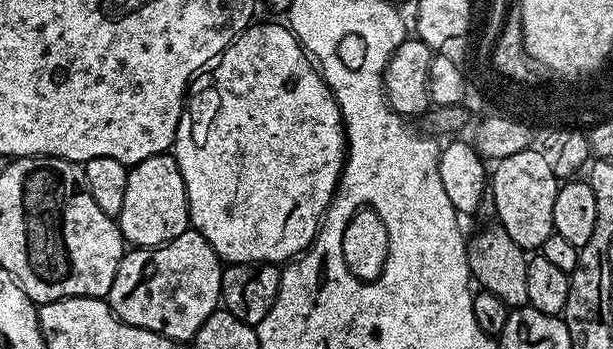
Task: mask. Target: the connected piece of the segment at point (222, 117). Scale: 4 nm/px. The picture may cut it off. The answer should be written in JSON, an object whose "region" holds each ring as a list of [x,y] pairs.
{"region":[[[261,22],[249,25],[230,46],[221,53],[216,63],[217,71],[213,74],[209,86],[205,86],[197,95],[186,101],[181,112],[177,139],[173,142],[172,153],[179,164],[183,184],[189,201],[189,221],[192,229],[197,230],[207,244],[217,253],[222,263],[235,262],[276,262],[288,263],[309,249],[321,229],[321,219],[329,209],[329,201],[337,193],[337,181],[341,178],[341,169],[345,166],[347,147],[345,144],[345,125],[339,112],[339,104],[329,90],[329,85],[321,76],[321,71],[311,61],[310,55],[301,45],[288,25],[277,22]]]}

